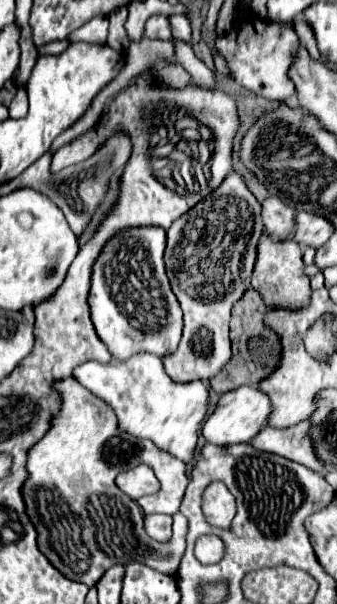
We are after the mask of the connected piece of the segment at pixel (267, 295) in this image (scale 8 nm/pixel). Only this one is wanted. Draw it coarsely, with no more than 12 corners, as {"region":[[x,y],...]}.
{"region":[[294,239],[258,243],[252,287],[270,307],[310,305]]}

